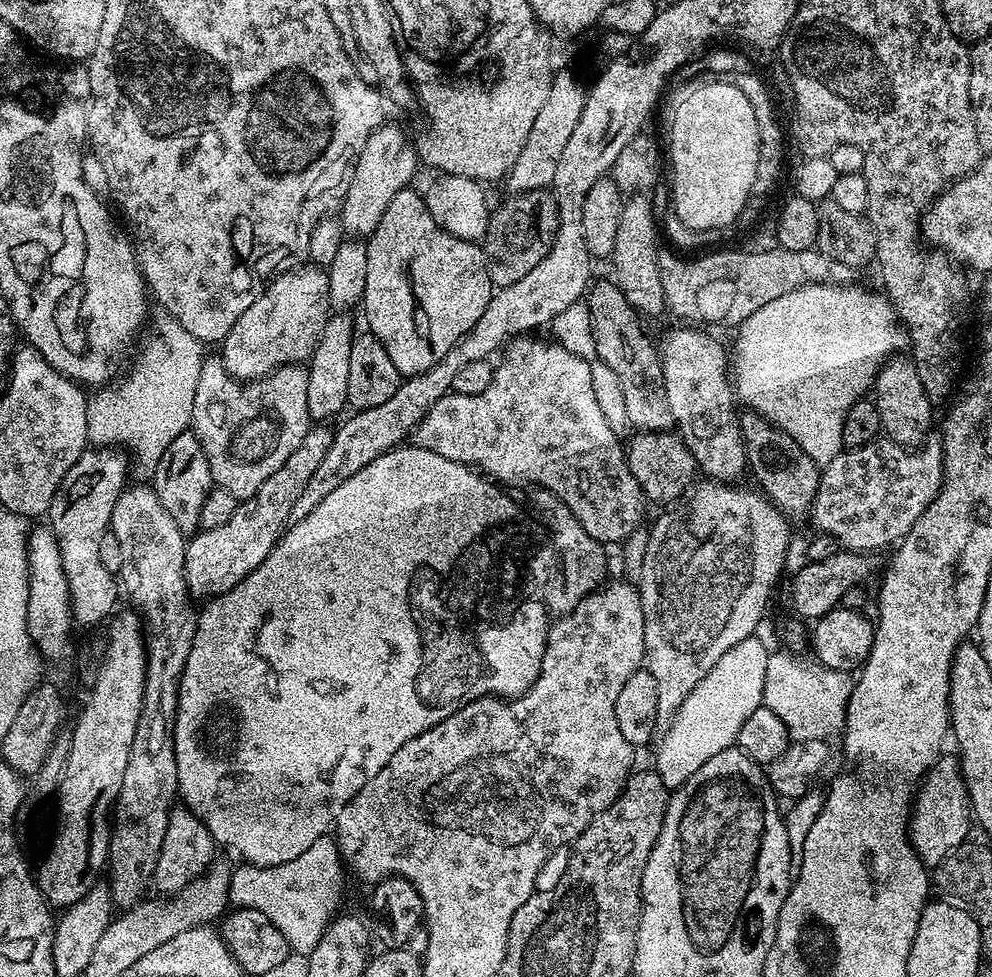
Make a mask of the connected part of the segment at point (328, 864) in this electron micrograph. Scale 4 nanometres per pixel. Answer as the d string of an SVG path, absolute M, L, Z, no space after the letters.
M331 835L318 838L310 850L304 850L285 864L269 868L240 866L231 873L229 901L237 909L252 908L258 914L266 914L270 922L286 938L289 949L295 955L309 956L332 923L344 896L345 865L340 855L340 845Z

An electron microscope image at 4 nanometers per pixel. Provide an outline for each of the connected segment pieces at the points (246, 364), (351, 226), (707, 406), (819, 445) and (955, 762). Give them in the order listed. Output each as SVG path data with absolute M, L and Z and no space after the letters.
M315 266L307 267L293 267L291 270L281 271L265 287L263 293L257 298L256 304L250 306L250 310L246 314L242 314L242 318L238 322L234 322L230 334L222 342L222 348L224 348L222 363L229 376L259 378L268 376L275 369L289 367L290 362L311 361L312 349L320 340L321 331L330 319L330 307L328 305L327 271Z
M383 124L372 132L365 146L356 157L352 175L347 181L346 199L338 212L338 219L343 231L352 238L367 238L378 226L386 206L393 200L396 193L409 187L419 167L417 149L408 142L405 134L396 126Z
M680 327L684 328L674 329L658 348L666 402L670 402L675 431L705 477L721 482L739 481L736 479L748 468L748 455L744 449L740 416L736 412L734 384L729 373L728 376L724 373L730 368L729 353L728 356L724 353L723 346L714 337L699 332L704 331L699 327Z
M811 284L805 288L794 290L790 294L782 294L782 298L774 298L767 306L762 306L762 310L754 310L750 318L746 318L738 326L740 332L736 336L736 356L734 352L734 378L738 396L748 403L747 407L755 412L757 416L763 416L769 424L780 428L790 436L810 459L815 460L817 464L823 466L832 460L844 448L844 438L842 430L844 429L844 419L849 410L857 404L857 401L865 395L864 392L873 387L876 383L877 375L882 365L889 359L891 352L896 352L900 347L905 347L906 332L898 319L895 308L879 291L867 292L864 288L857 286L837 286L834 284Z
M941 755L927 773L928 788L919 789L910 808L908 838L912 848L925 866L941 864L959 844L969 839L968 826L973 821L972 805L968 798L968 787L960 773L959 755Z

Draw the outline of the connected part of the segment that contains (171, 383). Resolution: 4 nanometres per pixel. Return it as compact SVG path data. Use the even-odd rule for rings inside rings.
M167 314L152 324L152 333L144 340L140 348L140 357L132 368L132 373L121 384L113 388L104 386L95 397L91 397L88 405L88 439L96 446L122 446L125 444L136 455L136 460L147 470L155 469L162 454L178 438L178 434L189 431L194 410L194 394L198 390L200 369L204 367L205 357L200 357L201 341L195 340L187 330Z

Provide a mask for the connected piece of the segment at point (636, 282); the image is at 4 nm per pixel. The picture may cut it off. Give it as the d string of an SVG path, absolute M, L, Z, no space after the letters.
M644 194L629 195L624 202L622 219L618 222L618 235L610 257L616 271L614 283L620 287L626 302L638 314L656 316L665 311L662 284L658 278L658 243L656 244L656 216L652 204Z

